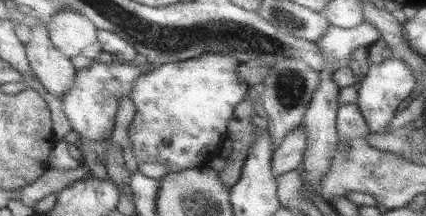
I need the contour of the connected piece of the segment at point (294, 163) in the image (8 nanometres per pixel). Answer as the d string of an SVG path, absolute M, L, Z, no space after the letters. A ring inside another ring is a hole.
M302 123L296 129L292 129L284 138L282 146L276 150L273 160L273 173L278 178L288 171L297 170L305 159L308 149L308 137L306 137L306 125Z

